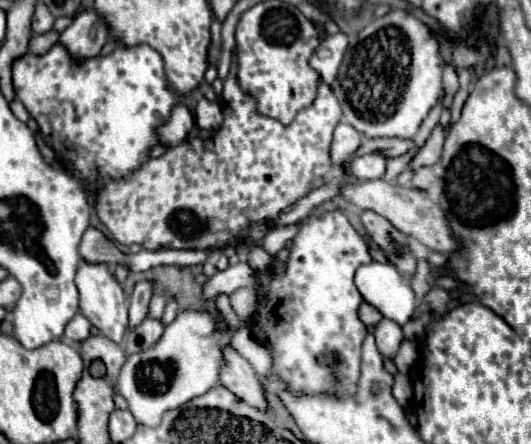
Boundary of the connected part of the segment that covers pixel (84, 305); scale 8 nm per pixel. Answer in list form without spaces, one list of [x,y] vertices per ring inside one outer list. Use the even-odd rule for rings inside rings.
[[[81,261],[79,269],[77,269],[77,277],[75,277],[81,301],[79,301],[79,309],[81,313],[99,329],[101,335],[109,337],[113,343],[121,345],[123,335],[127,331],[127,297],[123,293],[123,287],[119,285],[119,281],[113,275],[113,269],[109,265],[91,265]]]

